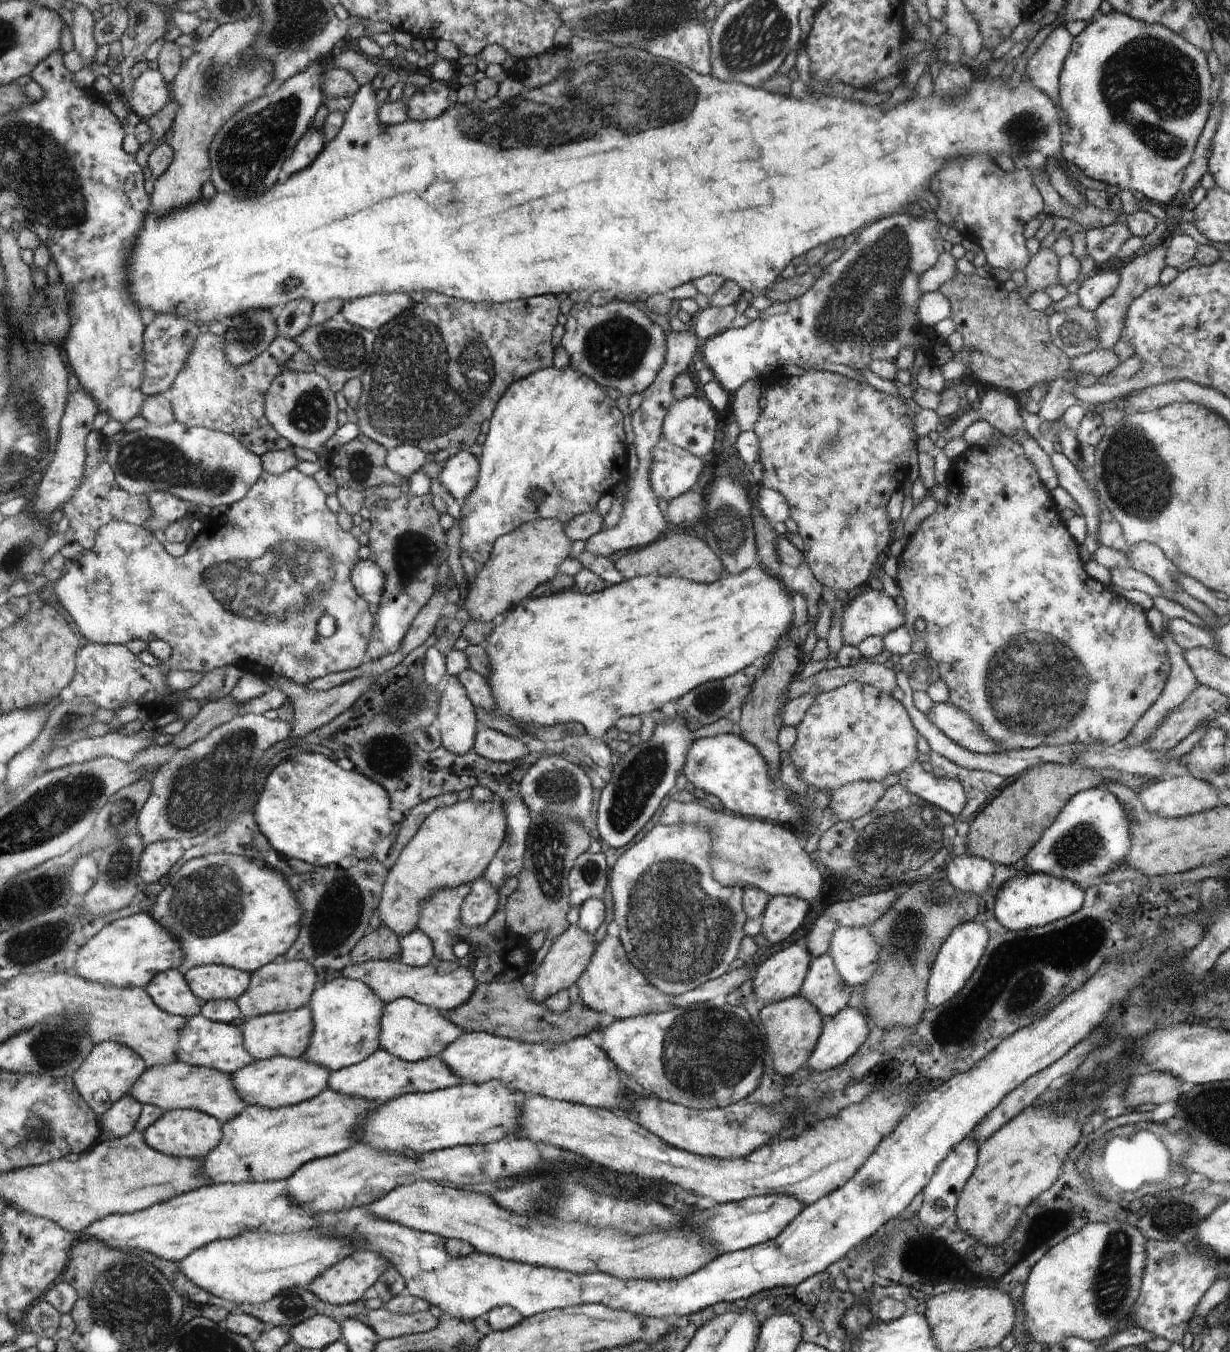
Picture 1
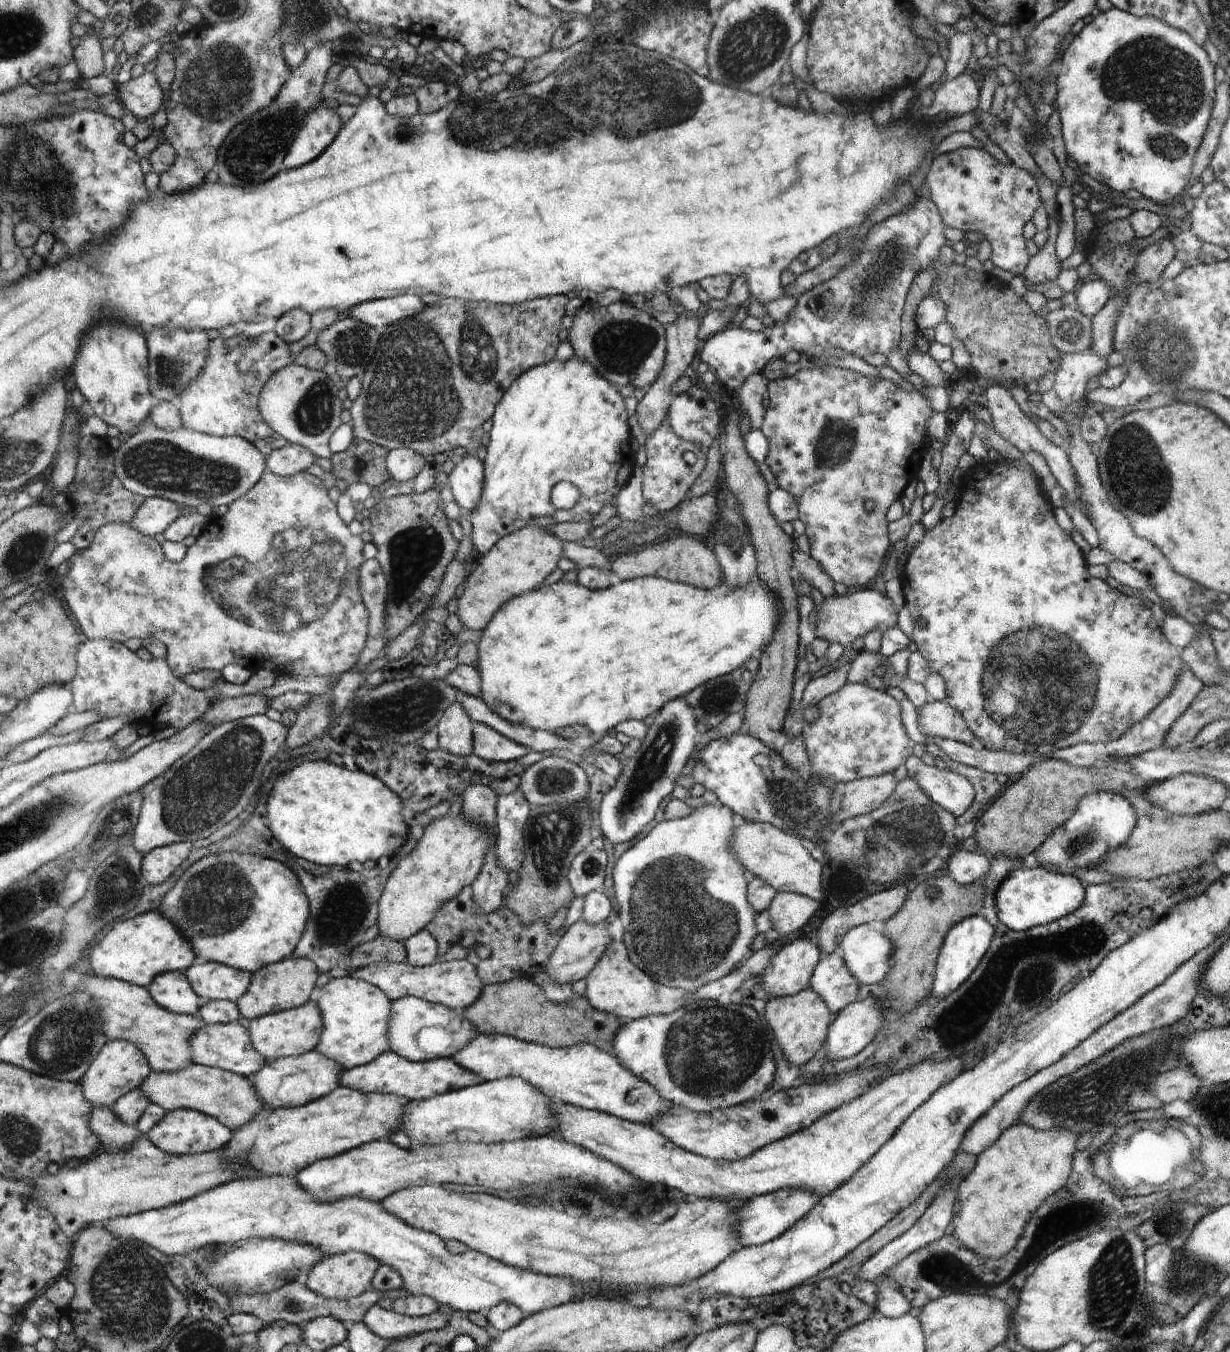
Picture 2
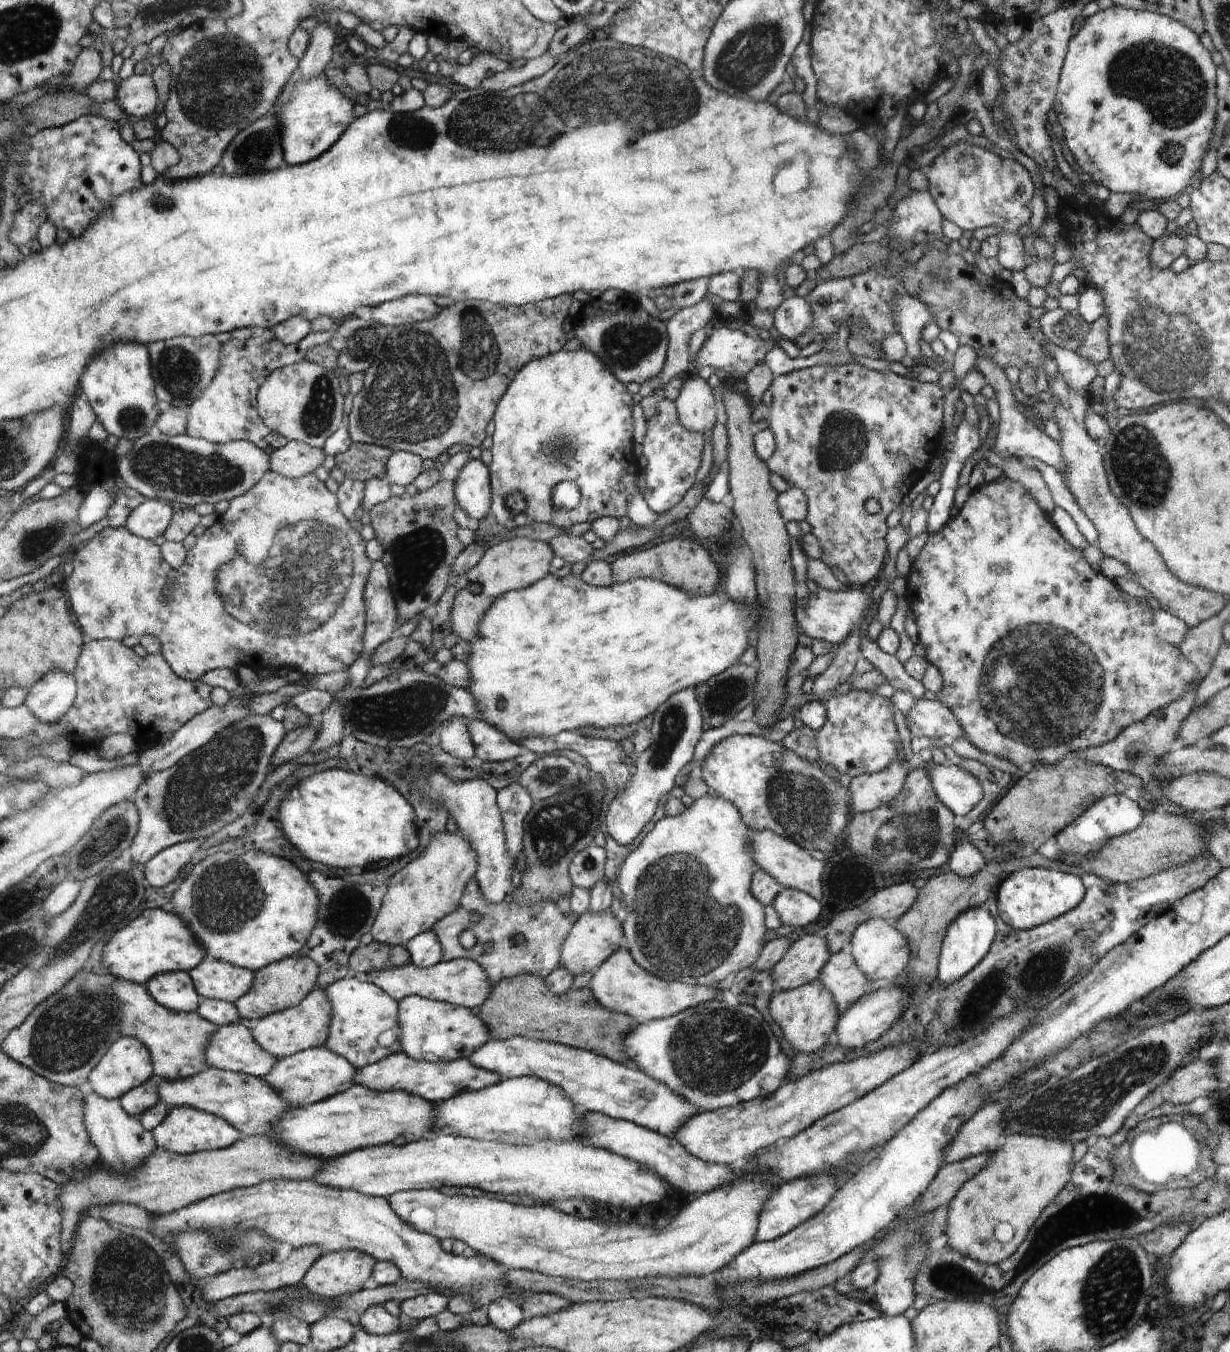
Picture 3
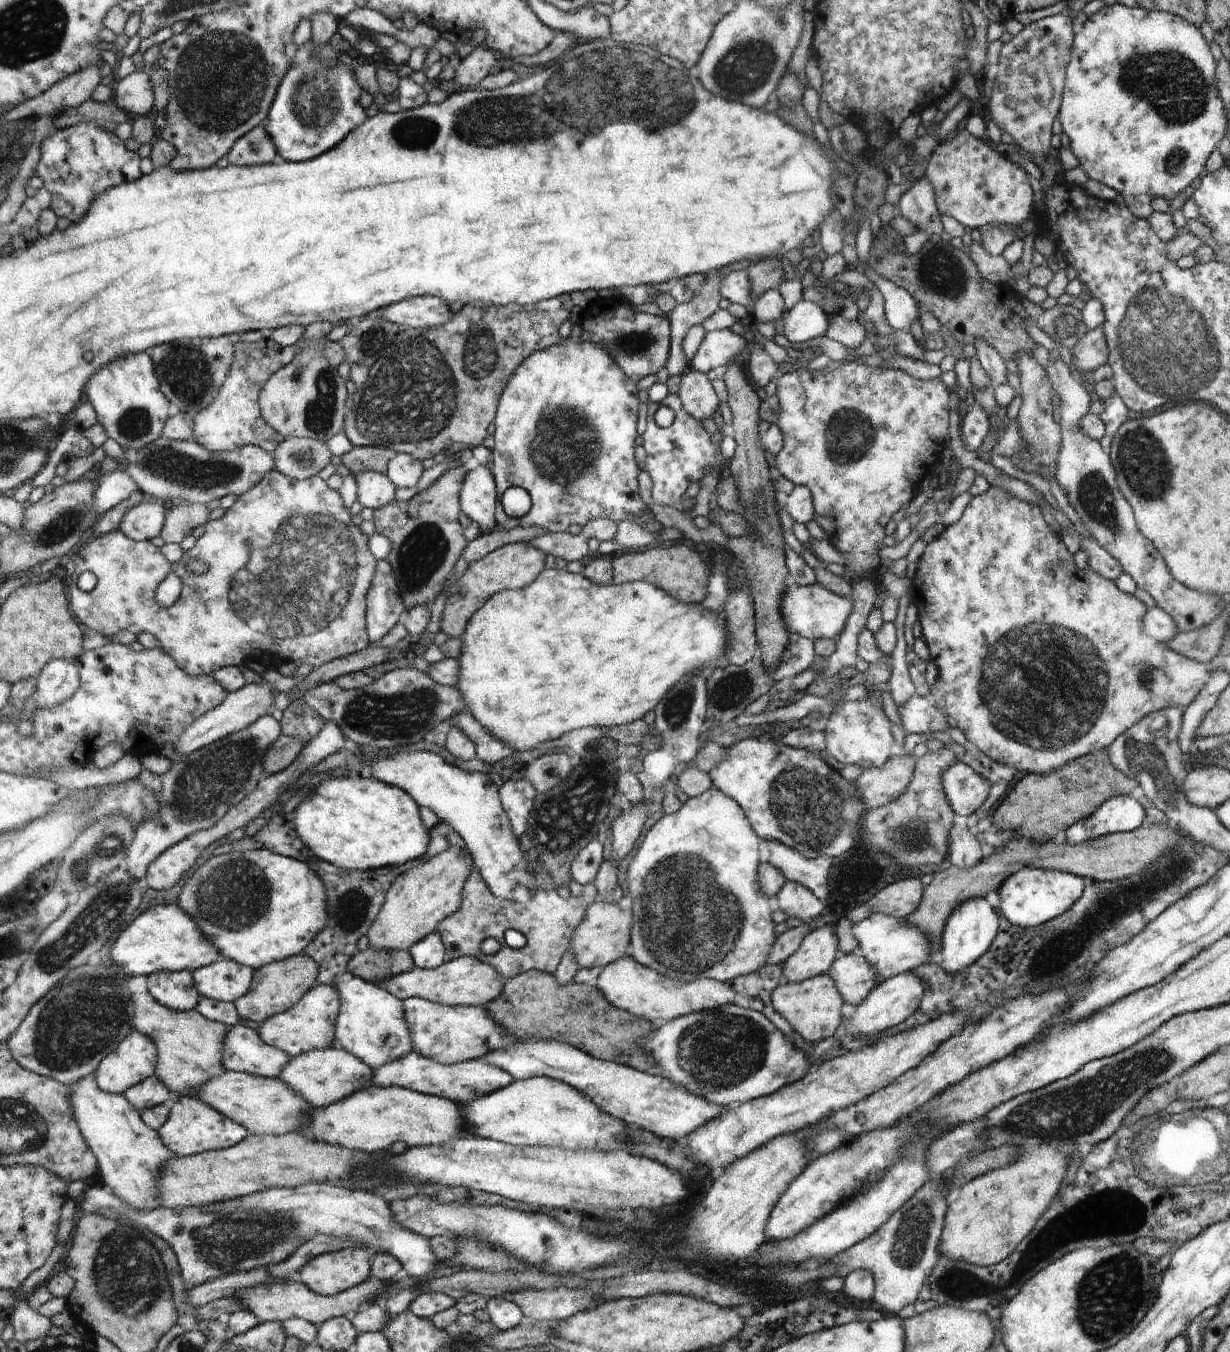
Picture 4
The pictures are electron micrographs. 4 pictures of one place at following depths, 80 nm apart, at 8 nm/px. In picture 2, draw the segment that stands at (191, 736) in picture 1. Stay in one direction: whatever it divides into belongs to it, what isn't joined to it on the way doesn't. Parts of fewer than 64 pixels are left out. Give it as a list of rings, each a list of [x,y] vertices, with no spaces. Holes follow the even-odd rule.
[[[256,693],[240,697],[227,697],[213,704],[204,716],[205,723],[214,723],[215,726],[228,720],[238,720],[252,715],[264,715],[270,708],[269,700],[264,695]]]

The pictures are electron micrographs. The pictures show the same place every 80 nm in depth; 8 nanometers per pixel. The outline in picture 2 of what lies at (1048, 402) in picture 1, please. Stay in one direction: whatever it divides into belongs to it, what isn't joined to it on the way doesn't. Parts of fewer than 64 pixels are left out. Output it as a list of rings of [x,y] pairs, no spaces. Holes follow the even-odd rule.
[[[1090,350],[1077,353],[1060,353],[1060,364],[1055,372],[1053,390],[1060,398],[1063,410],[1069,404],[1086,396],[1086,382],[1092,376],[1101,375],[1106,369],[1107,359]]]

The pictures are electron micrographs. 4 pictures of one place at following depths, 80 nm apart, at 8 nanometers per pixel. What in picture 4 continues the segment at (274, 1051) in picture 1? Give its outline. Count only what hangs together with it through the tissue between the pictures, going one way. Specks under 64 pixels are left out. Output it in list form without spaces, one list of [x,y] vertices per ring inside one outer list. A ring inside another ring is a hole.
[[[317,985],[295,1007],[264,1020],[260,1026],[259,1036],[264,1044],[271,1045],[272,1048],[279,1048],[291,1057],[316,1049],[332,1047],[335,1043],[335,1025],[338,1023],[341,1007],[339,992],[334,985]]]

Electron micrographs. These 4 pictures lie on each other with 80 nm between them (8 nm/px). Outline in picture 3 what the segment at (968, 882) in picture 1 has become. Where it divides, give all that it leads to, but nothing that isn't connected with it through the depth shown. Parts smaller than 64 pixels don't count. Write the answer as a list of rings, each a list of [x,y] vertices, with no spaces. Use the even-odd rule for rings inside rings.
[[[961,836],[961,841],[956,844],[948,860],[950,872],[954,872],[960,878],[972,878],[987,865],[986,859],[981,852],[972,844],[971,837]]]

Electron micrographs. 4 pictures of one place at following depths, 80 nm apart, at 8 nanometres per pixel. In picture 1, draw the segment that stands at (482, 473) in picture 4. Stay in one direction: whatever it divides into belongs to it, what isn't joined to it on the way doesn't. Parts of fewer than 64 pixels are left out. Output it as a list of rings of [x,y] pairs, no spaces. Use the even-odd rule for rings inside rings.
[[[468,450],[459,451],[444,463],[439,478],[456,500],[466,500],[479,479],[478,460]]]

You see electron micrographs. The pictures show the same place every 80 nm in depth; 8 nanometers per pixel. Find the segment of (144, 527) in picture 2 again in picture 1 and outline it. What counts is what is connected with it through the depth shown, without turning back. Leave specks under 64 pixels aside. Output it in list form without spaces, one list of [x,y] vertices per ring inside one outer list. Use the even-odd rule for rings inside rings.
[[[152,491],[149,497],[153,515],[151,522],[142,527],[146,527],[153,533],[186,518],[188,508],[192,505],[190,501],[185,501],[182,497],[166,491]]]

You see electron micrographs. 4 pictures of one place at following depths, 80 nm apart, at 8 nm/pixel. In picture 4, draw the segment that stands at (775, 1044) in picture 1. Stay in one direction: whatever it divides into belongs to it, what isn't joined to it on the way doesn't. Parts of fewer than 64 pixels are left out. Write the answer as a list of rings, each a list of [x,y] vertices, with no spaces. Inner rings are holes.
[[[828,974],[818,975],[800,983],[786,982],[779,984],[771,994],[773,1007],[790,1026],[808,1043],[818,1043],[828,1039],[842,1026],[844,1017],[840,1013],[843,997],[836,988],[835,980]]]

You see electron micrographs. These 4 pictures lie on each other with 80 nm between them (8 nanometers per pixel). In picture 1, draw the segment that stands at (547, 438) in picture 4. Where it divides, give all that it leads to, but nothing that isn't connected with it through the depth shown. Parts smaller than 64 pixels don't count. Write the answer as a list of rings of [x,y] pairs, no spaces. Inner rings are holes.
[[[572,365],[564,369],[547,366],[512,383],[512,392],[499,400],[495,415],[487,426],[480,456],[480,478],[465,505],[461,506],[461,549],[469,553],[477,566],[482,566],[491,558],[499,536],[515,531],[527,522],[556,519],[565,524],[575,516],[596,510],[603,494],[614,492],[619,483],[630,478],[628,444],[622,450],[622,444],[618,442],[626,443],[622,412],[600,383]],[[534,490],[542,492],[542,500],[538,503],[532,500]]]

